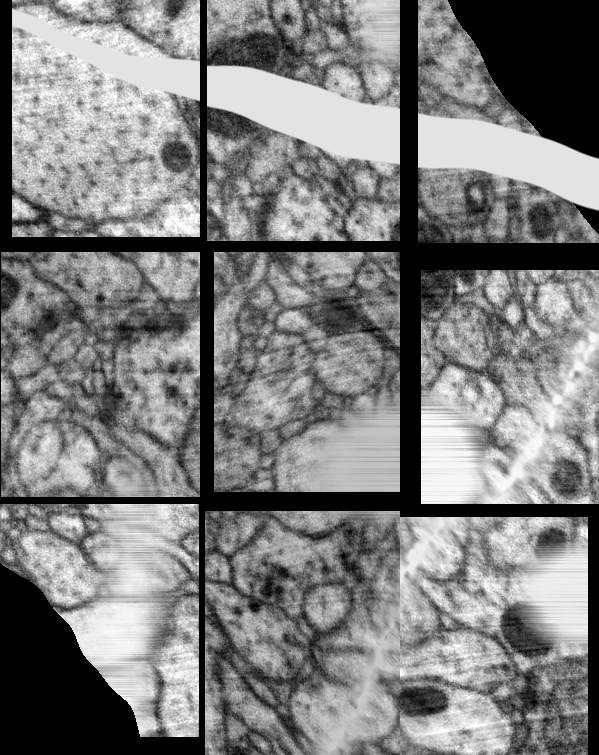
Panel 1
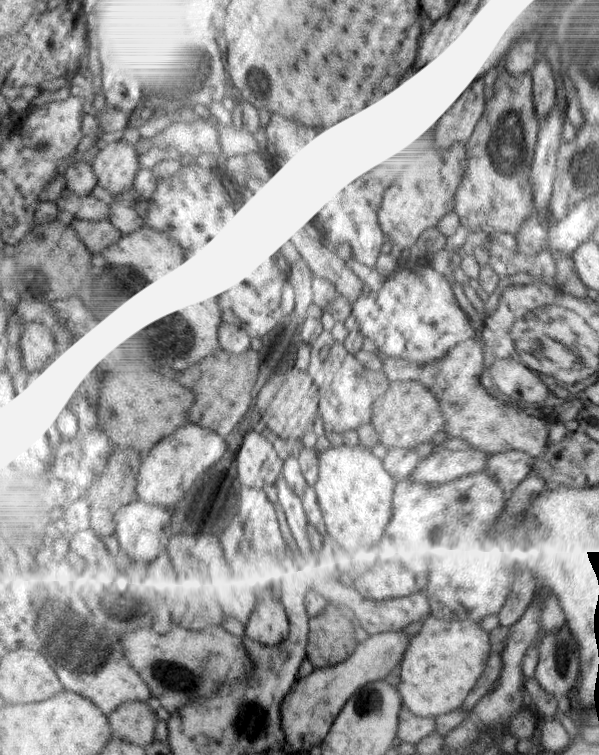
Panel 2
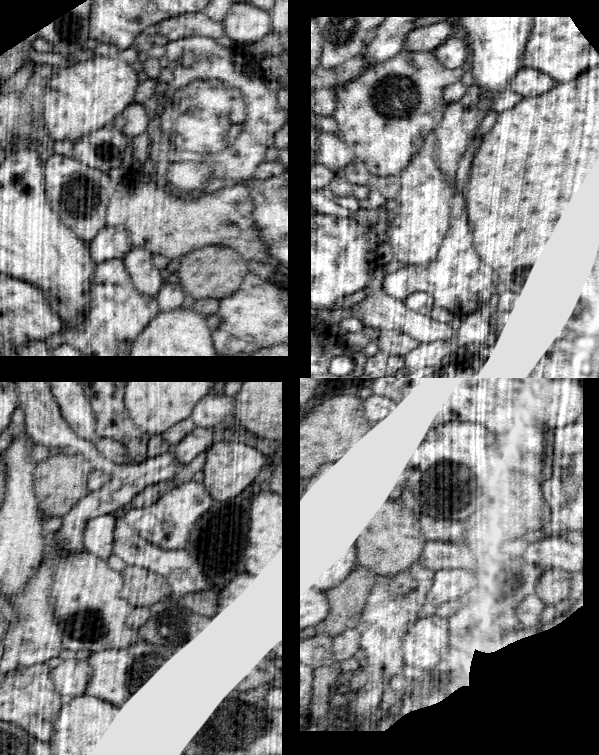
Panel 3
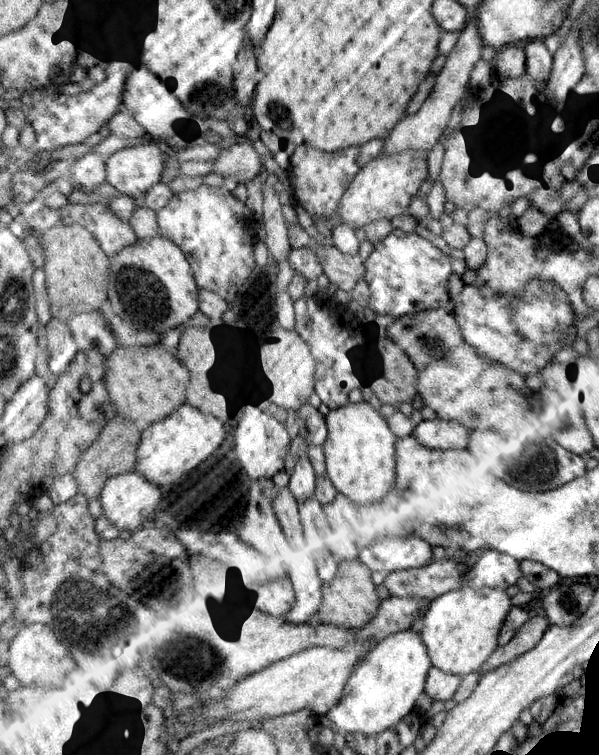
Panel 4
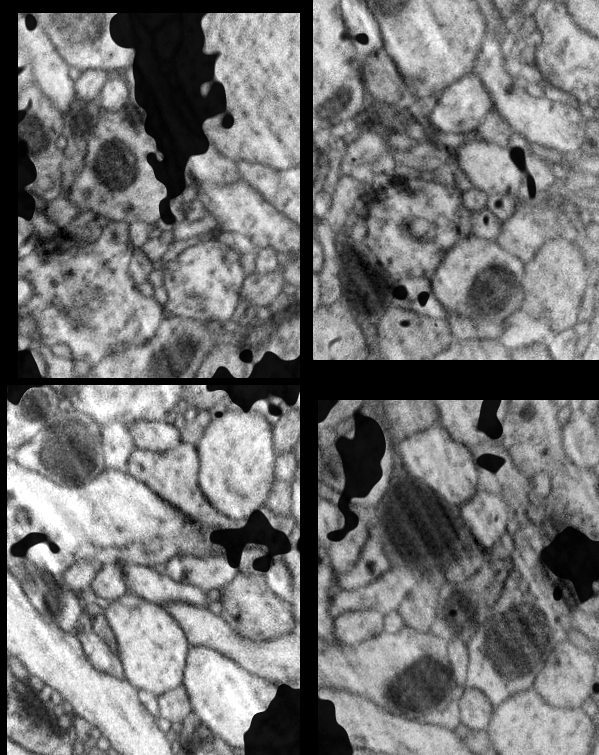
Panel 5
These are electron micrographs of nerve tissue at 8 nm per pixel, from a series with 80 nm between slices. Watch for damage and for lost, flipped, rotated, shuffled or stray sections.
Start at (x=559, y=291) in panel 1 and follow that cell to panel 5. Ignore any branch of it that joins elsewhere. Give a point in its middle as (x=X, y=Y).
(x=580, y=439)

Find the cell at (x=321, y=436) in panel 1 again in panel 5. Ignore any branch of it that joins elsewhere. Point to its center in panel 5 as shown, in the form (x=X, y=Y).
(x=236, y=469)

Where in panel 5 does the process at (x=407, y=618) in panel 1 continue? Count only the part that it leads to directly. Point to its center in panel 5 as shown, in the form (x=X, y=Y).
(x=247, y=606)

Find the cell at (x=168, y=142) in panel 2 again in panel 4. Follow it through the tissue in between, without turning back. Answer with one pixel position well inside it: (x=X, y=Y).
(x=242, y=161)

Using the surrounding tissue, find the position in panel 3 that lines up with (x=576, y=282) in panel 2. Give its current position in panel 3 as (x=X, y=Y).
(x=248, y=53)

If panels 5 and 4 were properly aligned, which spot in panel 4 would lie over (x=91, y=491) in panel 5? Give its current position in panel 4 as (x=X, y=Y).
(x=512, y=497)

